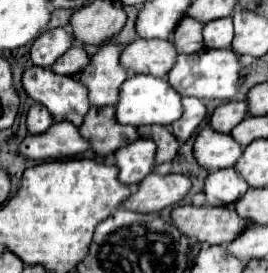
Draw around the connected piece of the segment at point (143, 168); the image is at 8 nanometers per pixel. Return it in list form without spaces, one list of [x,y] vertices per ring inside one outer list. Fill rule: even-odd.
[[[137,138],[135,142],[119,148],[115,152],[115,164],[119,168],[117,178],[125,186],[137,186],[153,170],[153,164],[155,164],[153,140]]]

